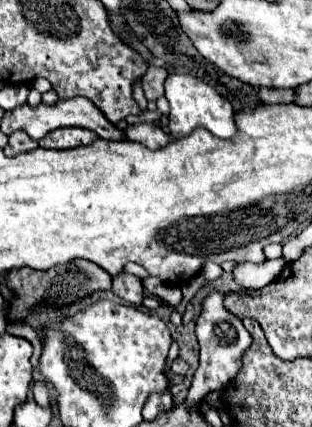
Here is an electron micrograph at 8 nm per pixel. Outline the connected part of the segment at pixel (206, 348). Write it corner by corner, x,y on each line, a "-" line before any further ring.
213,291
205,297
203,305
201,305
201,315
197,319
195,325
195,335
199,339
201,345
201,357
199,357
199,369
195,371
191,389
187,393
185,405
187,407
195,407
203,401
203,397
211,391
221,391
227,387
227,383
239,373
241,369
241,355
245,349
251,347
251,335
249,331
243,327
241,319
235,317
225,305
225,293

